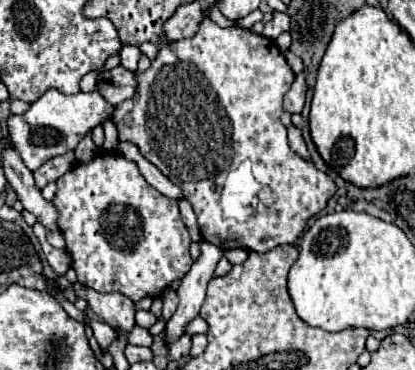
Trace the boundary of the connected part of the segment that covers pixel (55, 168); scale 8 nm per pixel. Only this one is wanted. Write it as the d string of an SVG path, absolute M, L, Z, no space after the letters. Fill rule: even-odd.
M72 151L46 161L38 171L34 171L36 187L44 189L44 185L48 185L50 181L56 181L58 177L62 177L68 169L72 169L72 165L74 165L74 153Z

